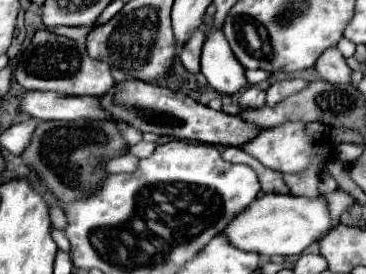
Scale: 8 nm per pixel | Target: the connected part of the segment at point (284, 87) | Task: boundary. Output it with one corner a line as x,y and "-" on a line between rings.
300,78
278,80
278,82
274,82
274,84
268,88
268,92
266,92
266,102
268,102
270,106
274,106
274,104
278,104
280,100
284,100
284,98
300,92
304,86
306,86
306,80
300,80

